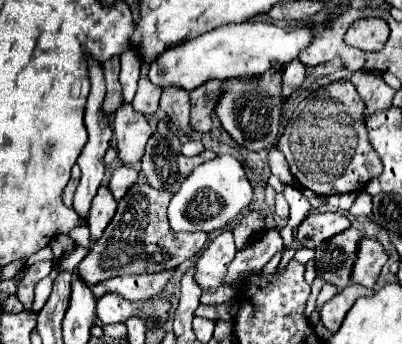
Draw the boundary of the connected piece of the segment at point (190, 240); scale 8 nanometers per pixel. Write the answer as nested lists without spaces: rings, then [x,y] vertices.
[[[136,182],[134,188],[130,188],[130,192],[126,192],[126,196],[118,202],[118,210],[110,220],[110,224],[106,226],[102,238],[92,246],[90,254],[78,264],[76,270],[80,278],[86,284],[94,286],[114,276],[162,272],[200,254],[200,250],[204,250],[208,234],[174,232],[166,220],[166,208],[170,200],[172,200],[170,192],[150,188],[148,182]]]

